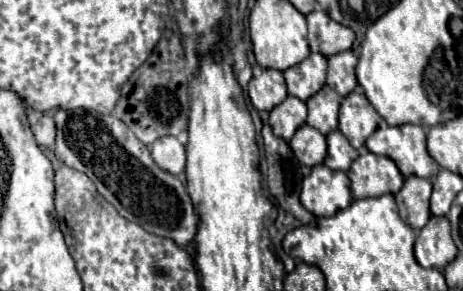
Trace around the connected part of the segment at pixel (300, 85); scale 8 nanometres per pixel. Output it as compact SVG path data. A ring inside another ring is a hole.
M310 53L308 59L284 71L288 93L306 101L322 89L326 83L326 57L320 53Z

